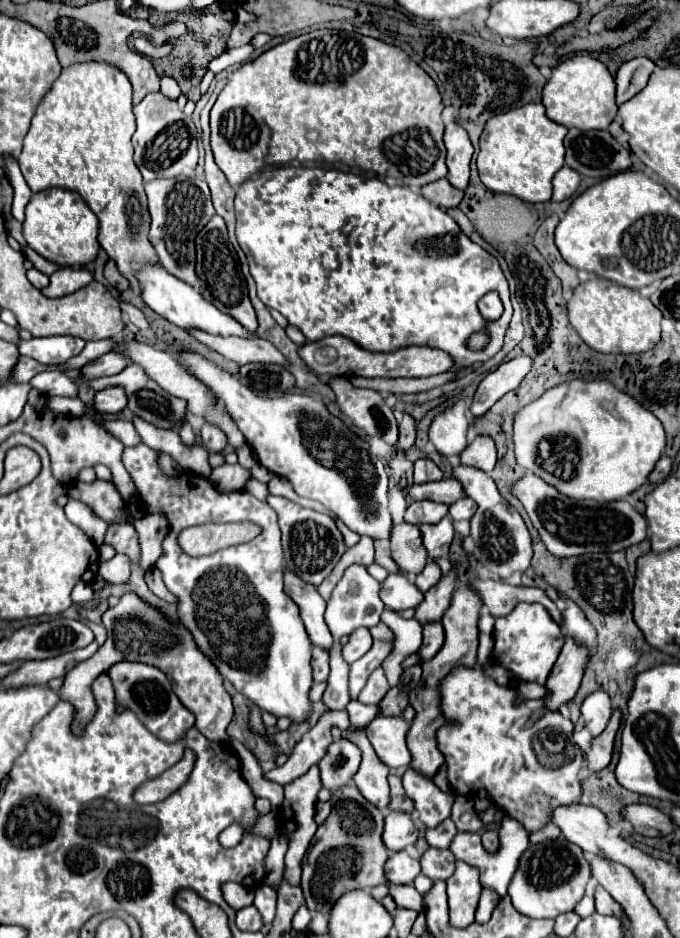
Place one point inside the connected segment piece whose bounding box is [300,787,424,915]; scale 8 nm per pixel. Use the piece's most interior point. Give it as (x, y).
(347, 853)

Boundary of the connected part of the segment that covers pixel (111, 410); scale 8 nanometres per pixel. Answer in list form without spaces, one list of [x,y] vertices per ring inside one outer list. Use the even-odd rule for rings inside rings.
[[[120,387],[102,389],[94,397],[94,409],[98,413],[104,413],[104,415],[116,415],[116,413],[120,413],[126,407],[126,403],[128,403],[126,393]]]

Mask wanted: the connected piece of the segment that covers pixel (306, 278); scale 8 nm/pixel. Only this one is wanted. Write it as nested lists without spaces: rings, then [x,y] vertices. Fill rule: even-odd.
[[[276,167],[242,183],[234,207],[236,239],[248,257],[260,301],[280,311],[308,341],[344,335],[370,351],[432,345],[450,353],[456,367],[488,361],[502,349],[514,309],[498,259],[472,243],[450,215],[438,205],[424,201],[410,187],[390,187],[378,179],[364,179],[334,169]],[[490,291],[498,291],[504,303],[504,313],[498,321],[486,321],[478,311],[478,301]],[[478,331],[486,331],[490,337],[482,351],[466,345]]]

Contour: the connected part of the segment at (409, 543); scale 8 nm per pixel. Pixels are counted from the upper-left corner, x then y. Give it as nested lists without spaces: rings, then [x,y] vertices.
[[[410,523],[392,527],[390,551],[400,571],[404,571],[408,577],[416,577],[428,561],[428,551],[424,549],[424,543],[420,539],[420,529]]]

